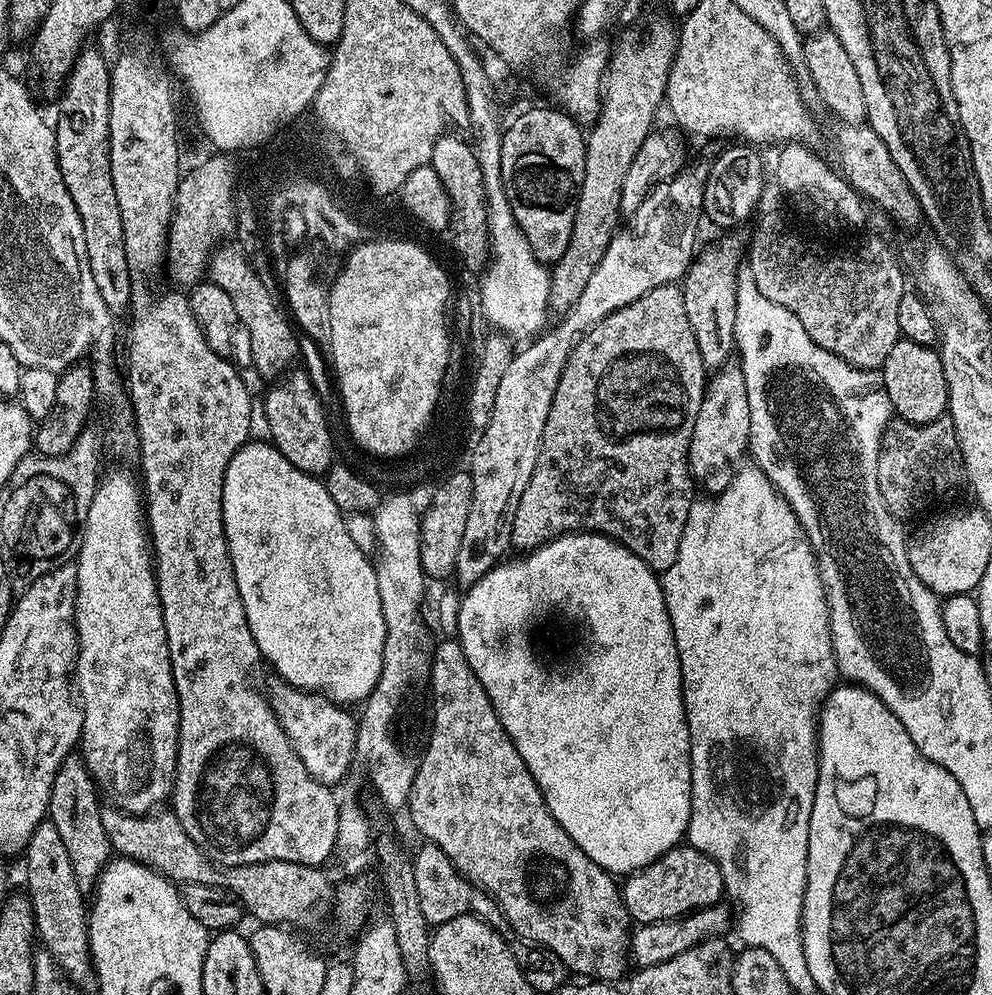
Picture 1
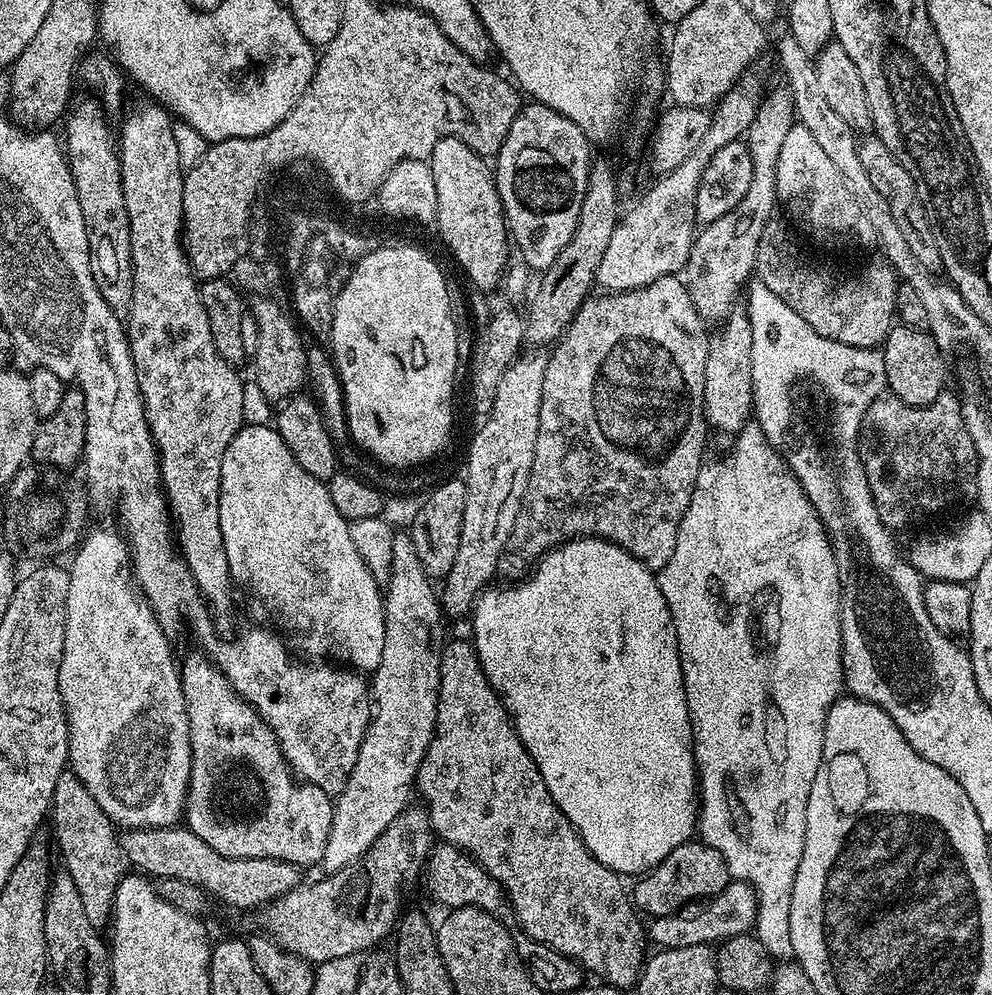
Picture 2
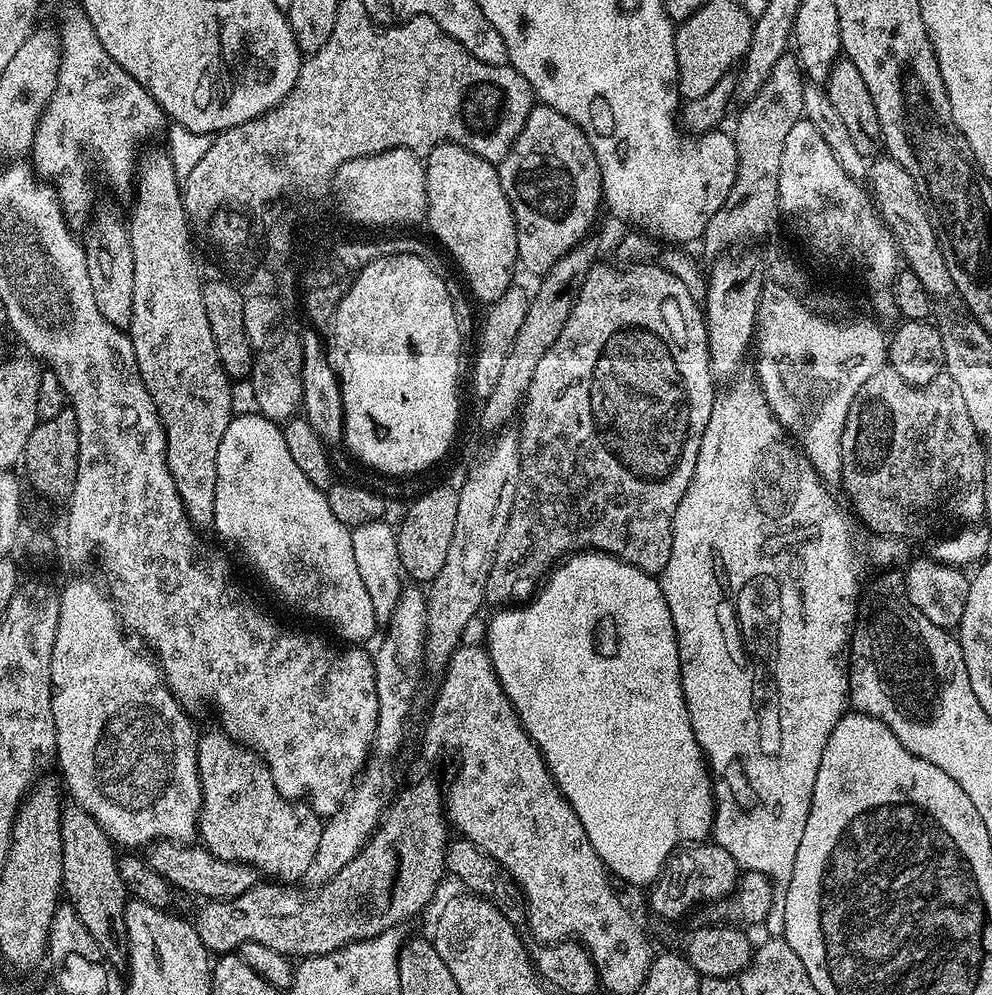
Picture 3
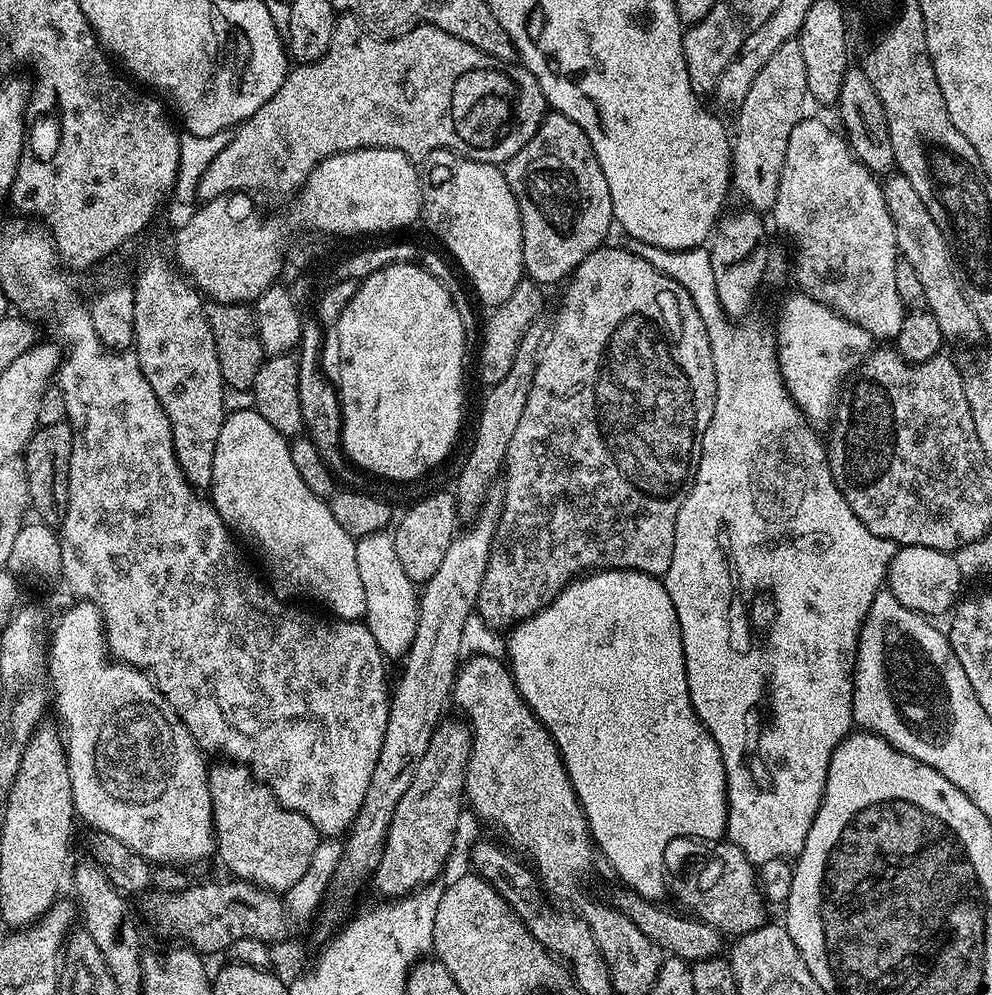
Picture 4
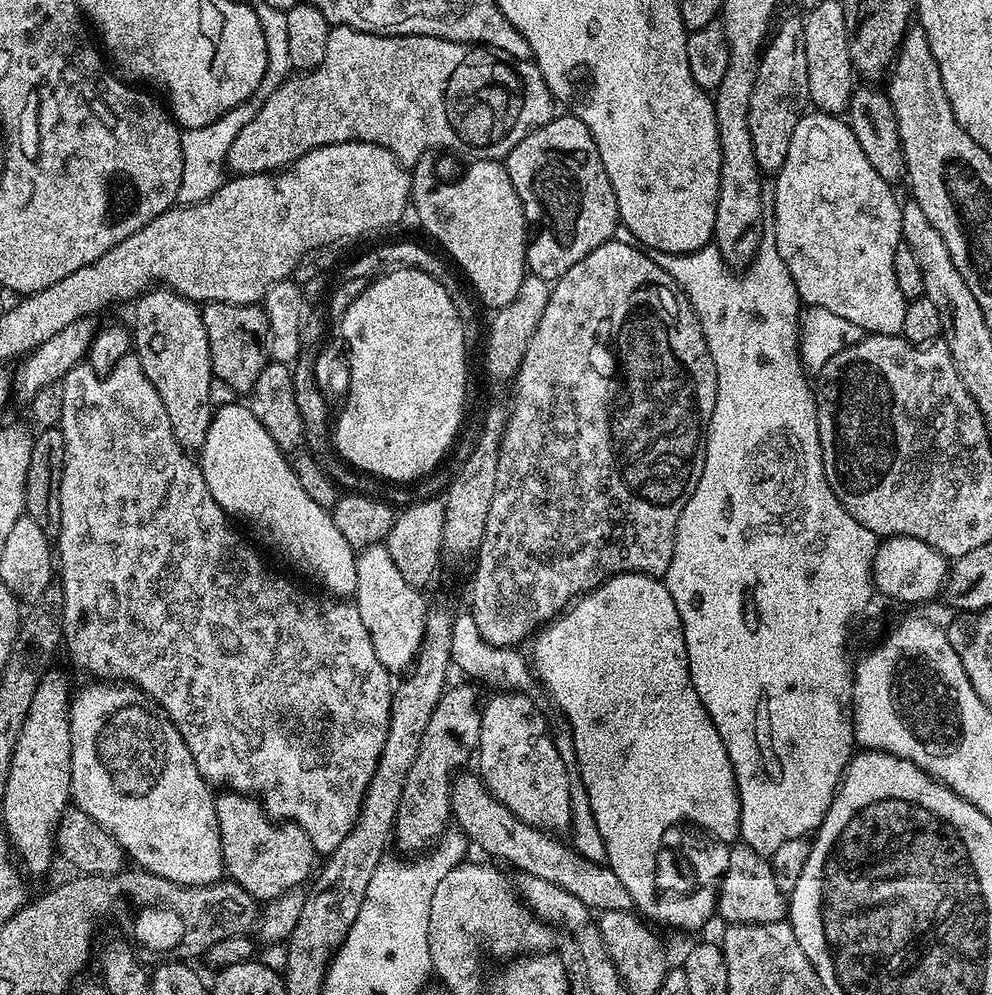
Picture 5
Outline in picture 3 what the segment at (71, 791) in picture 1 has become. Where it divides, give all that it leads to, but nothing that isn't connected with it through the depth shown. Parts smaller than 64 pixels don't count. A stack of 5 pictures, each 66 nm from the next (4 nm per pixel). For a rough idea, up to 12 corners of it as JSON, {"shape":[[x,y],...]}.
{"shape":[[61,811],[63,895],[111,964],[128,963],[118,848]]}

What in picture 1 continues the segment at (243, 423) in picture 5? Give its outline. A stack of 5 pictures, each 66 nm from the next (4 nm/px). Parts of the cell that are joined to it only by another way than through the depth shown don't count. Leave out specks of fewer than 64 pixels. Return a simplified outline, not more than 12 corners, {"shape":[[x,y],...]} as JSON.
{"shape":[[243,444],[222,522],[250,634],[341,706],[382,674],[376,565],[323,479]]}

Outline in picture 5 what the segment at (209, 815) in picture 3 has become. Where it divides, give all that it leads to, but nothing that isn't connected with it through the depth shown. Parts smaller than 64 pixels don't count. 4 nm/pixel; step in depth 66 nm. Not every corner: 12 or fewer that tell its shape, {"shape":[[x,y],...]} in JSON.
{"shape":[[216,796],[227,875],[256,901],[295,892],[318,853],[255,796]]}

